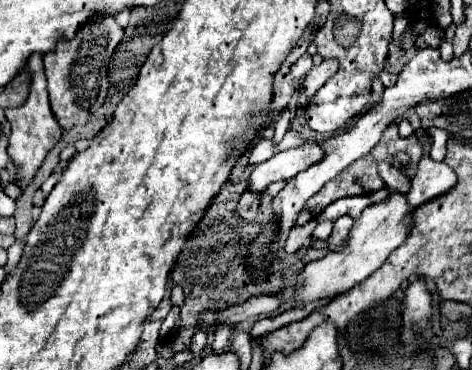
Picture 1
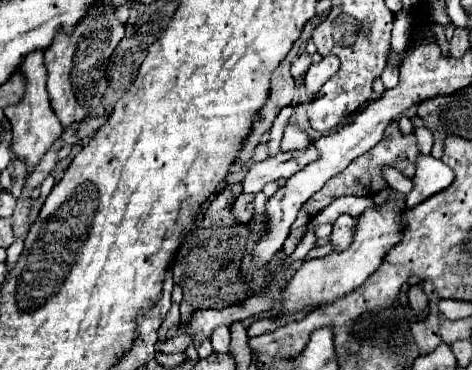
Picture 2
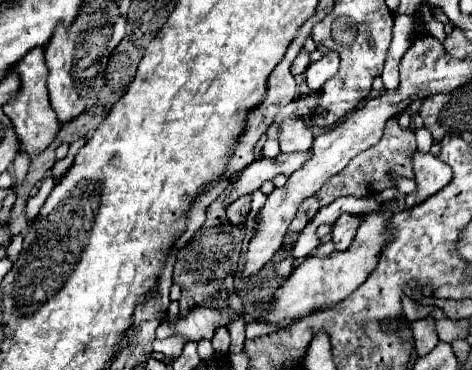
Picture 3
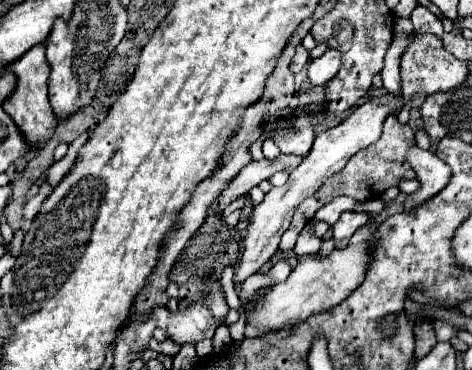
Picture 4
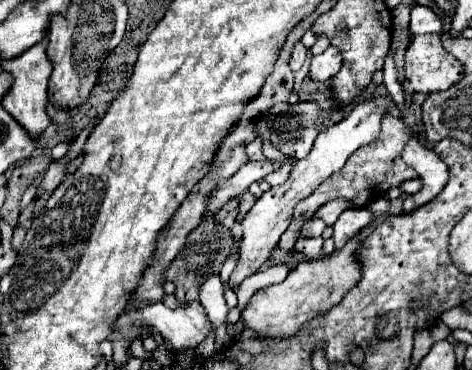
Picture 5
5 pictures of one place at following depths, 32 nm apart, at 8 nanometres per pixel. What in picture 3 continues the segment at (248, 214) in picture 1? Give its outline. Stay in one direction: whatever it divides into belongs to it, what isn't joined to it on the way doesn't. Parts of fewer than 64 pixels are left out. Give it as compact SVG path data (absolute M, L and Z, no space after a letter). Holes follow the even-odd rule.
M240 196L236 202L232 202L226 212L228 212L228 220L234 222L234 224L240 224L246 220L248 212L250 212L250 202L252 202L252 196Z

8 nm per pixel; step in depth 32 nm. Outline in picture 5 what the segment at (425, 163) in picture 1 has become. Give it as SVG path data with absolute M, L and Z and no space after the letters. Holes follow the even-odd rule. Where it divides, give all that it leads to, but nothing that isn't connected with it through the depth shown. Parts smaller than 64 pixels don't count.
M416 136L404 148L404 162L418 172L418 178L424 184L416 194L404 200L404 212L412 212L422 204L434 200L436 194L440 194L440 190L448 182L448 166L440 162L440 158L434 152L420 146Z

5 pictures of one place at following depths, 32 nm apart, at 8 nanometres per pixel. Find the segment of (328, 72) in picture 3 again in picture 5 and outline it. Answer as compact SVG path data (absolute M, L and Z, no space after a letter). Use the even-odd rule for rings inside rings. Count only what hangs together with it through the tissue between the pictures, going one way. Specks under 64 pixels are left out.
M330 46L324 54L314 56L312 64L310 64L310 78L314 82L326 82L330 78L336 76L336 72L342 66L342 54L338 48Z

